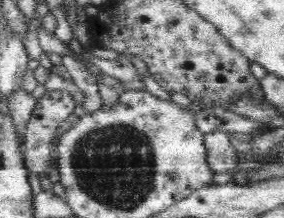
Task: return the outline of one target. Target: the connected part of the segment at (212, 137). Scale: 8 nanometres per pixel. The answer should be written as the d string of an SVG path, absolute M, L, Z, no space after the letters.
M213 131L205 134L205 145L209 154L209 163L215 172L237 172L237 163L242 158L232 150L227 134Z

